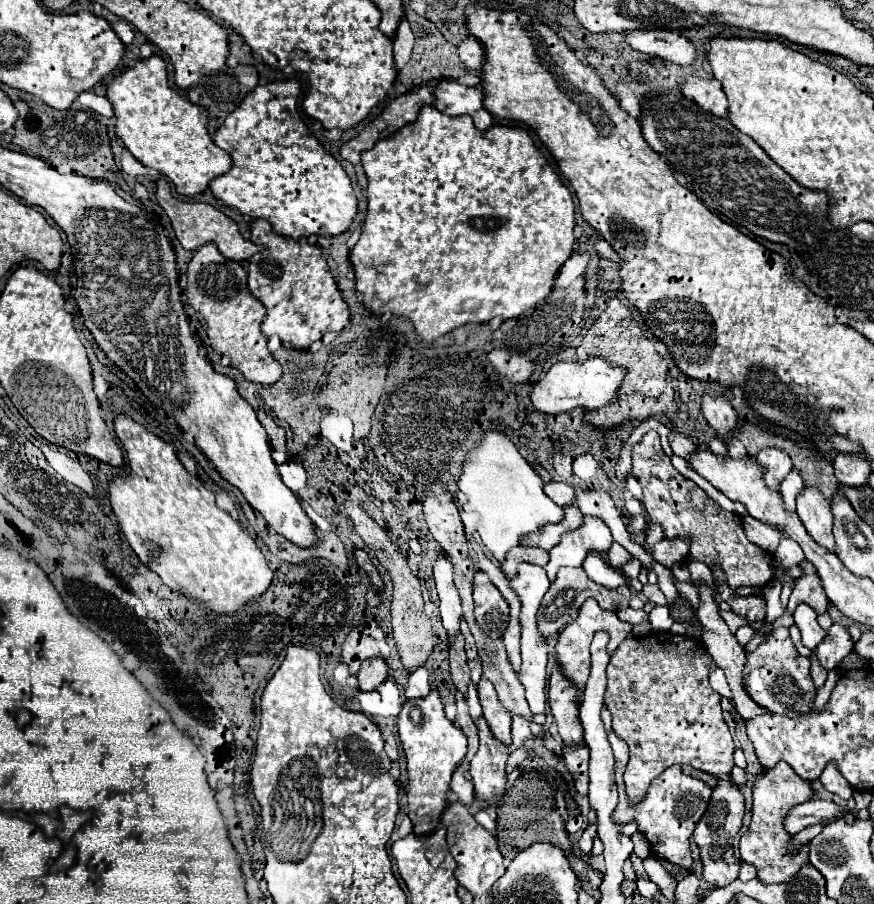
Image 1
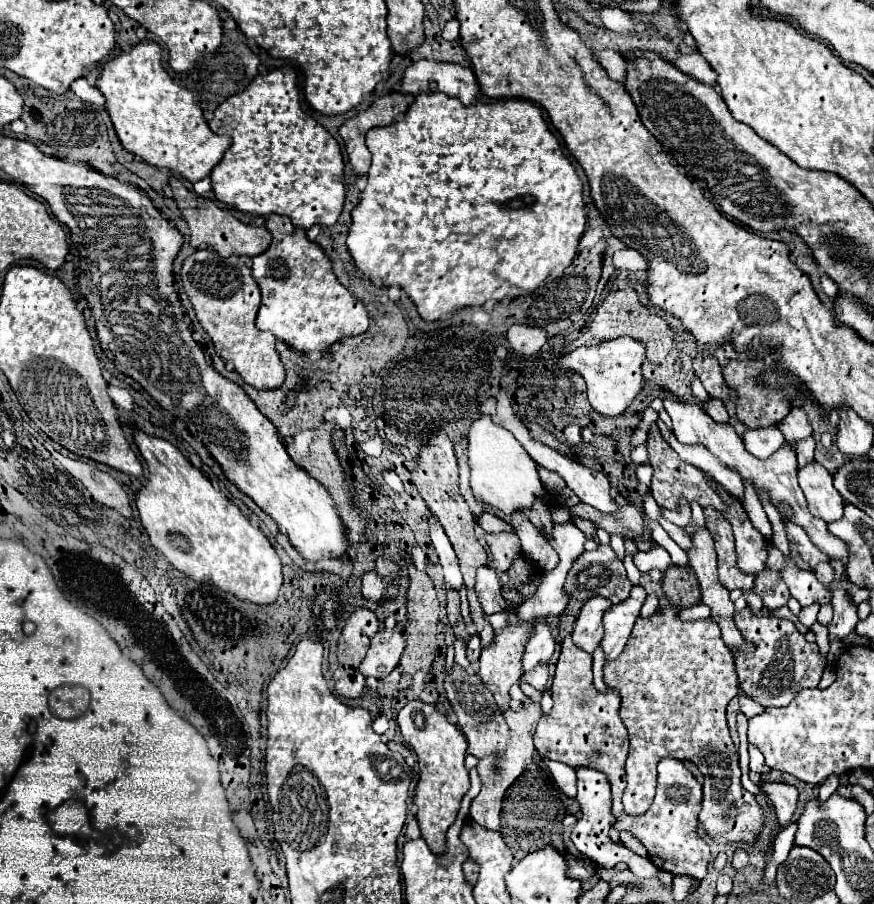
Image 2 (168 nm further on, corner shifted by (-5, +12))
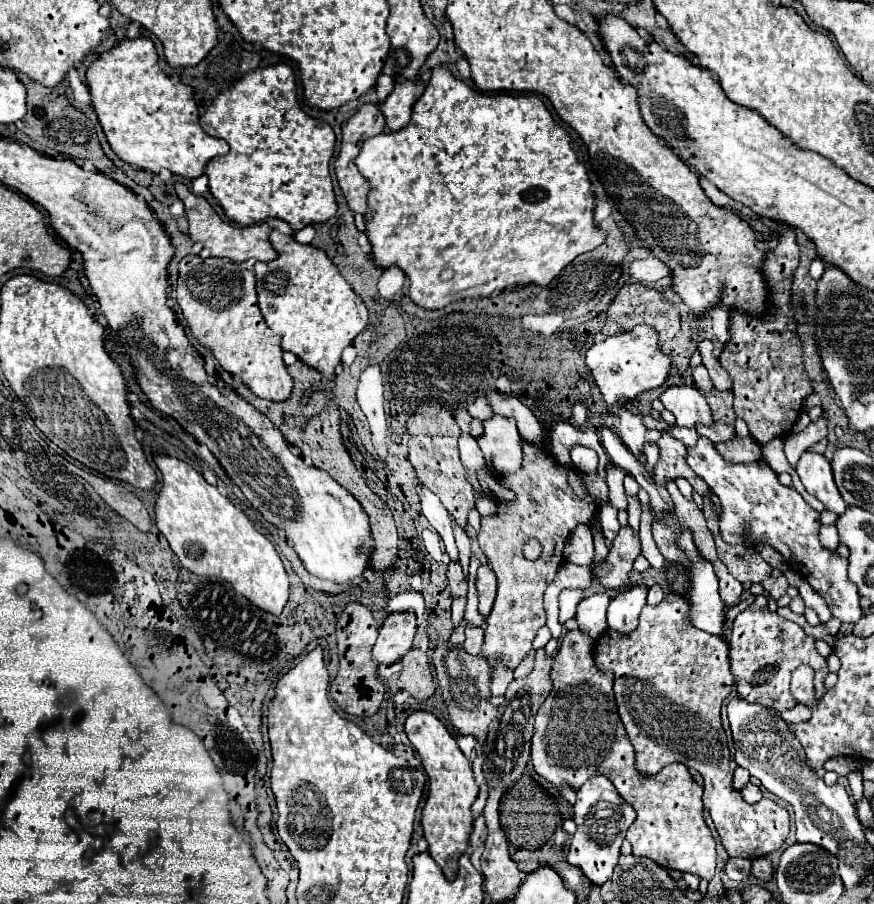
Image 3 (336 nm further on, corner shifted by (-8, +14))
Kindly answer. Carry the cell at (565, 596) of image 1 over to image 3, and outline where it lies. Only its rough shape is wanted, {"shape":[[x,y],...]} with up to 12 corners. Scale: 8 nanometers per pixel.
{"shape":[[632,526],[618,532],[608,558],[592,564],[608,590],[626,588],[640,540]]}

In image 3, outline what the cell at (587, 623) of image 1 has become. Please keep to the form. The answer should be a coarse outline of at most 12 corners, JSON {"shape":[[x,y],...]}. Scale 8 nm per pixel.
{"shape":[[608,594],[582,598],[576,610],[580,632],[606,632]]}

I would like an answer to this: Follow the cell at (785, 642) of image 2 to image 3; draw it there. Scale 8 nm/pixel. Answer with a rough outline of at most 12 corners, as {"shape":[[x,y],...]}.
{"shape":[[764,596],[734,618],[730,672],[746,702],[794,708],[790,674],[826,658]]}

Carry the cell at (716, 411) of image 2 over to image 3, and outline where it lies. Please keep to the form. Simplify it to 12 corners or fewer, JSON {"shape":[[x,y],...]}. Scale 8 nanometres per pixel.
{"shape":[[702,364],[692,370],[694,384],[704,392],[714,388]]}

